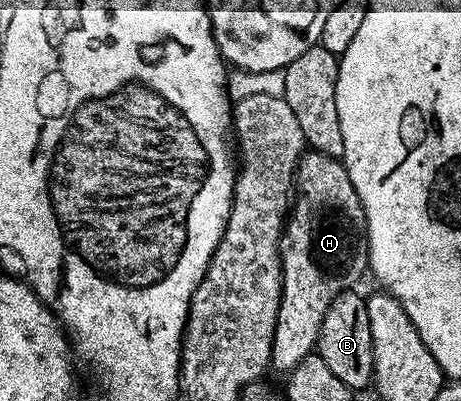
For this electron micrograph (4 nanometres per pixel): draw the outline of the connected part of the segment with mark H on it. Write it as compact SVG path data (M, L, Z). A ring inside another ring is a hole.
M307 151L298 161L294 179L296 188L286 224L282 227L282 242L278 245L278 254L282 256L282 302L270 360L275 370L278 368L283 371L296 368L303 359L315 352L328 307L341 293L357 286L354 284L361 279L362 272L367 272L370 264L364 207L360 203L360 195L356 195L356 187L352 187L345 164L339 158Z

